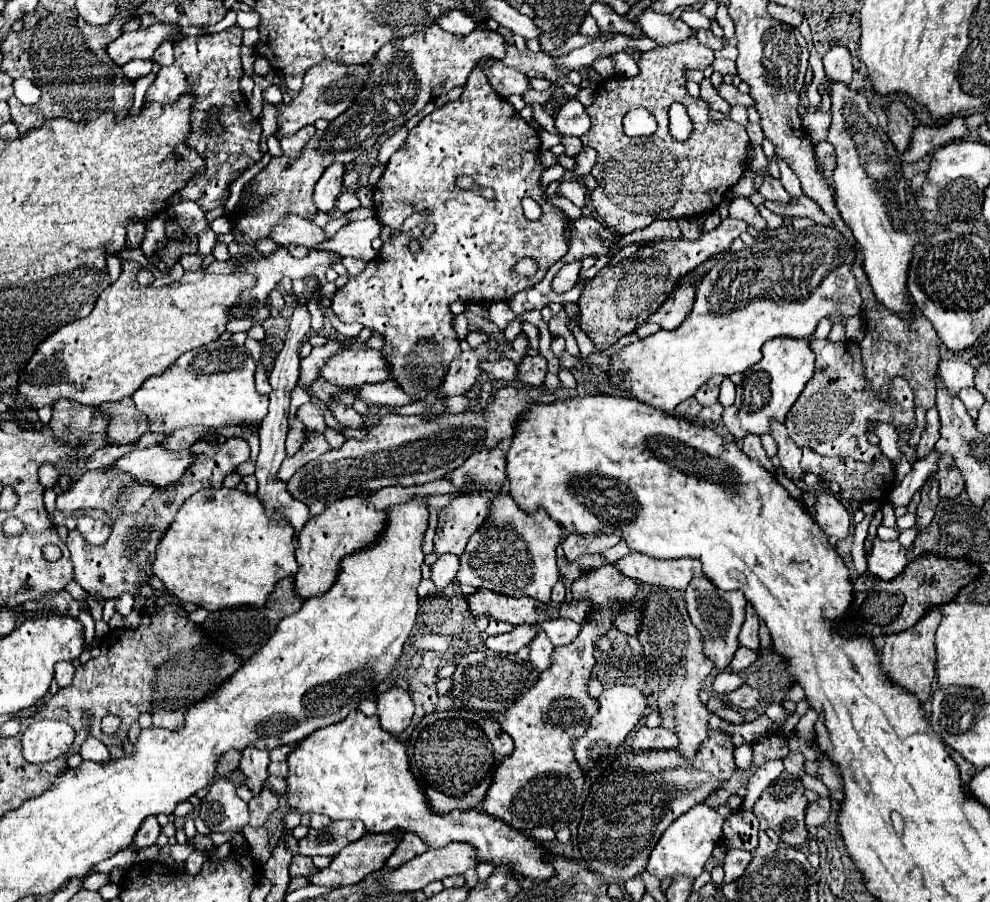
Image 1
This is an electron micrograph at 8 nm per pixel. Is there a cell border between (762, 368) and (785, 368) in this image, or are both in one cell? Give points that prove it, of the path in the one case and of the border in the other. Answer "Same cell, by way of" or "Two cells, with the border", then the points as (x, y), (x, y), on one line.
Same cell, by way of (774, 367)

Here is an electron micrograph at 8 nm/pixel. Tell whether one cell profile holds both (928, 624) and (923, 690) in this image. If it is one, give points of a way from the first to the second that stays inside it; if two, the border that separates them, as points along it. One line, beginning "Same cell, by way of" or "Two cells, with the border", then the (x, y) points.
Same cell, by way of (921, 666), (919, 676)

